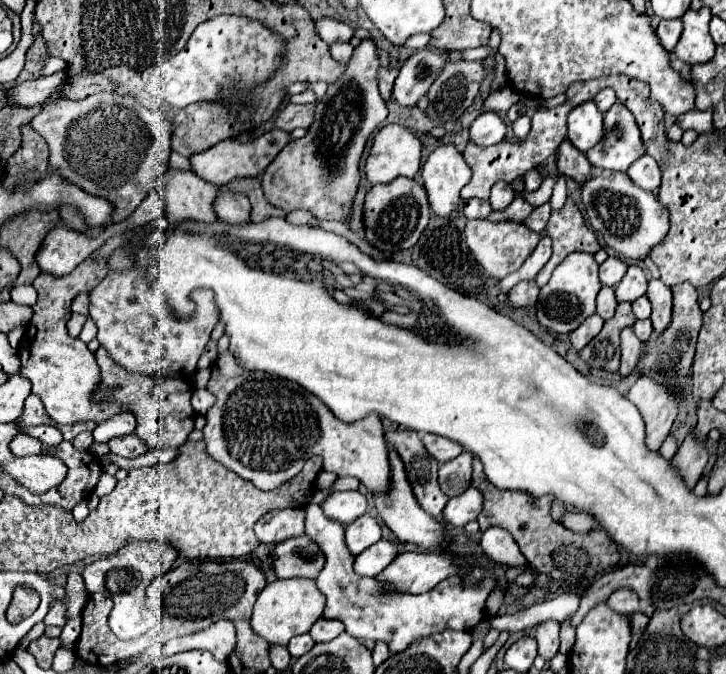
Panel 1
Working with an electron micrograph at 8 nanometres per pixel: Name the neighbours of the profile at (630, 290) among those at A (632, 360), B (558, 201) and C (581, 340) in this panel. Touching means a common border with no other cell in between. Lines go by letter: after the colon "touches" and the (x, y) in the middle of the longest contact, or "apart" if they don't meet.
A: apart
B: apart
C: apart

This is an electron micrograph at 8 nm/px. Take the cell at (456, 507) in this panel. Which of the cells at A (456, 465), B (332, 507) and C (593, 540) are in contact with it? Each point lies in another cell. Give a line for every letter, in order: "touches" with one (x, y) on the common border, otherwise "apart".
A: touches (460, 493)
B: apart
C: touches (482, 498)

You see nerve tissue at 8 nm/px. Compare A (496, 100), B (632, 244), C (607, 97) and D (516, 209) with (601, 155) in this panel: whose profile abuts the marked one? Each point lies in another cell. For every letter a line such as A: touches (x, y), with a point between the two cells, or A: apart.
A: apart
B: touches (611, 169)
C: touches (611, 106)
D: apart

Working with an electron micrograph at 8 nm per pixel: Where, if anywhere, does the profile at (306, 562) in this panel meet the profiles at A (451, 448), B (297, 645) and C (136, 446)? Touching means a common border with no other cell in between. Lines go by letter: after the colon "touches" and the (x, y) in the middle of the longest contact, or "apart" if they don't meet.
A: apart
B: apart
C: apart

